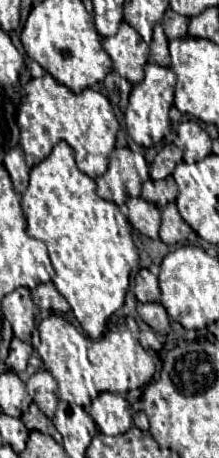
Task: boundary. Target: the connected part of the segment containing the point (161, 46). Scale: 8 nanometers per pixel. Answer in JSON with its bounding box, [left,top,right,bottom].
[151,23,171,67]

